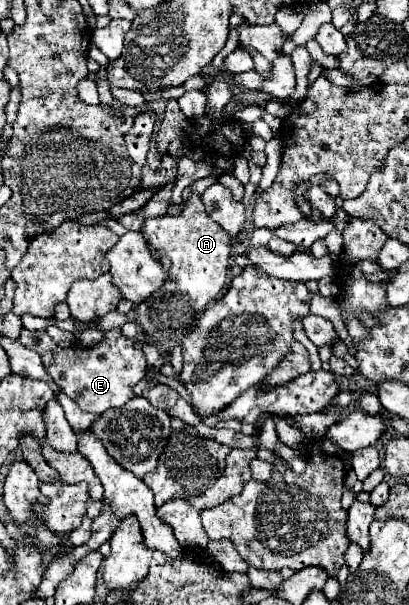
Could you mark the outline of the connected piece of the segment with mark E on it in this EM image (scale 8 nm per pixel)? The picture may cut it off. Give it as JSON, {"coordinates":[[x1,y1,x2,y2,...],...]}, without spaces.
{"coordinates":[[120,328,104,332,104,340,92,348,62,348,46,332,22,330,18,338,24,346,36,350,46,366,46,372,62,388,66,396,78,402,84,412,102,414,110,408,120,408,134,398,134,386,146,376,146,358,142,352,134,350,134,340,120,334]]}

